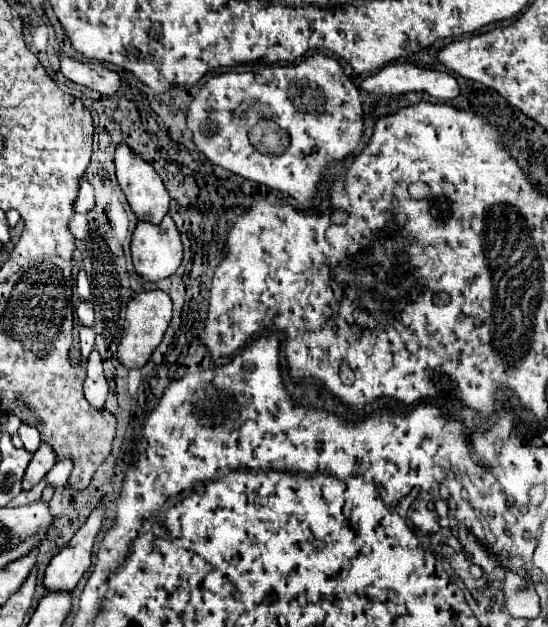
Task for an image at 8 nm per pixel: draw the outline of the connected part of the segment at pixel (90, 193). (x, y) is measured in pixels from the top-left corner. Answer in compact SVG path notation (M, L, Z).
M80 180L80 190L78 198L74 200L74 208L76 212L90 212L94 208L94 188L86 180Z

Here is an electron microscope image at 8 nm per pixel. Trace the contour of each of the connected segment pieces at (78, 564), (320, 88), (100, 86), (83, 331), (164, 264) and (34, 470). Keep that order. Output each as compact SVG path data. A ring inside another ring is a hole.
M100 504L88 520L80 526L80 530L74 534L74 538L68 542L66 548L62 548L52 562L48 564L44 572L44 588L48 592L70 592L82 578L82 574L90 568L90 556L92 556L92 546L96 540L96 534L102 526L106 506Z
M320 52L296 66L268 66L260 74L224 72L210 78L188 106L186 120L194 134L194 144L212 164L268 188L288 192L300 204L318 194L318 184L328 164L354 154L364 134L359 88L344 74L336 58ZM256 118L274 120L290 134L292 144L282 156L260 154L248 142L248 132Z
M62 58L60 72L74 84L86 86L90 90L100 92L102 96L112 96L120 88L120 78L116 72L108 70L104 64L90 62L74 62L70 58Z
M80 326L78 334L80 334L80 348L82 348L82 360L86 362L88 354L90 354L90 352L92 352L92 348L94 348L94 330L92 330L92 328L88 328L88 326Z
M166 214L162 224L154 226L150 222L138 222L134 236L132 236L132 260L134 260L134 270L138 276L142 276L148 282L158 282L164 278L170 278L180 262L182 262L182 242L178 236L178 230L174 226L174 220Z
M42 444L34 452L34 458L30 460L30 466L26 468L26 474L24 474L24 480L22 480L22 488L30 490L34 484L38 484L46 476L46 472L54 466L54 462L56 462L56 458L54 458L52 448Z

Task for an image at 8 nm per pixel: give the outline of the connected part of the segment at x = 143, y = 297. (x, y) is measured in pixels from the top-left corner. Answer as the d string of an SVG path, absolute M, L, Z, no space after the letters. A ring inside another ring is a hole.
M148 290L148 292L136 294L128 304L126 320L124 320L124 334L118 344L118 360L122 362L122 366L128 366L128 370L142 368L152 356L152 352L156 350L156 346L162 342L162 336L168 328L170 318L172 318L172 302L166 292Z

